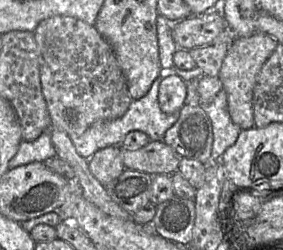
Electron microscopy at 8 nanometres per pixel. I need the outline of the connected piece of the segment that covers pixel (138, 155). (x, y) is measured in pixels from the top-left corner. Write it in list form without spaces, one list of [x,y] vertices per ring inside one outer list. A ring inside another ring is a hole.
[[[150,141],[143,147],[129,149],[121,146],[125,169],[141,171],[150,175],[171,175],[177,171],[180,159],[172,147],[163,141]]]

